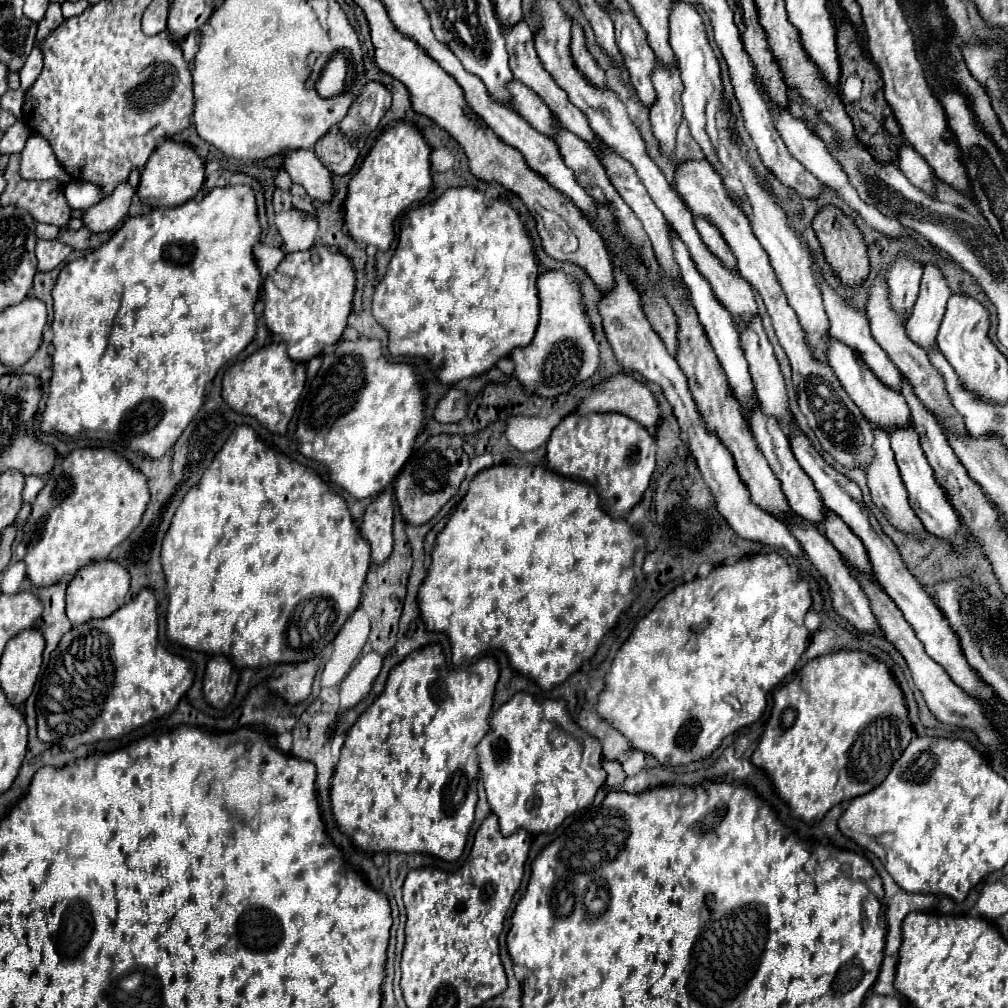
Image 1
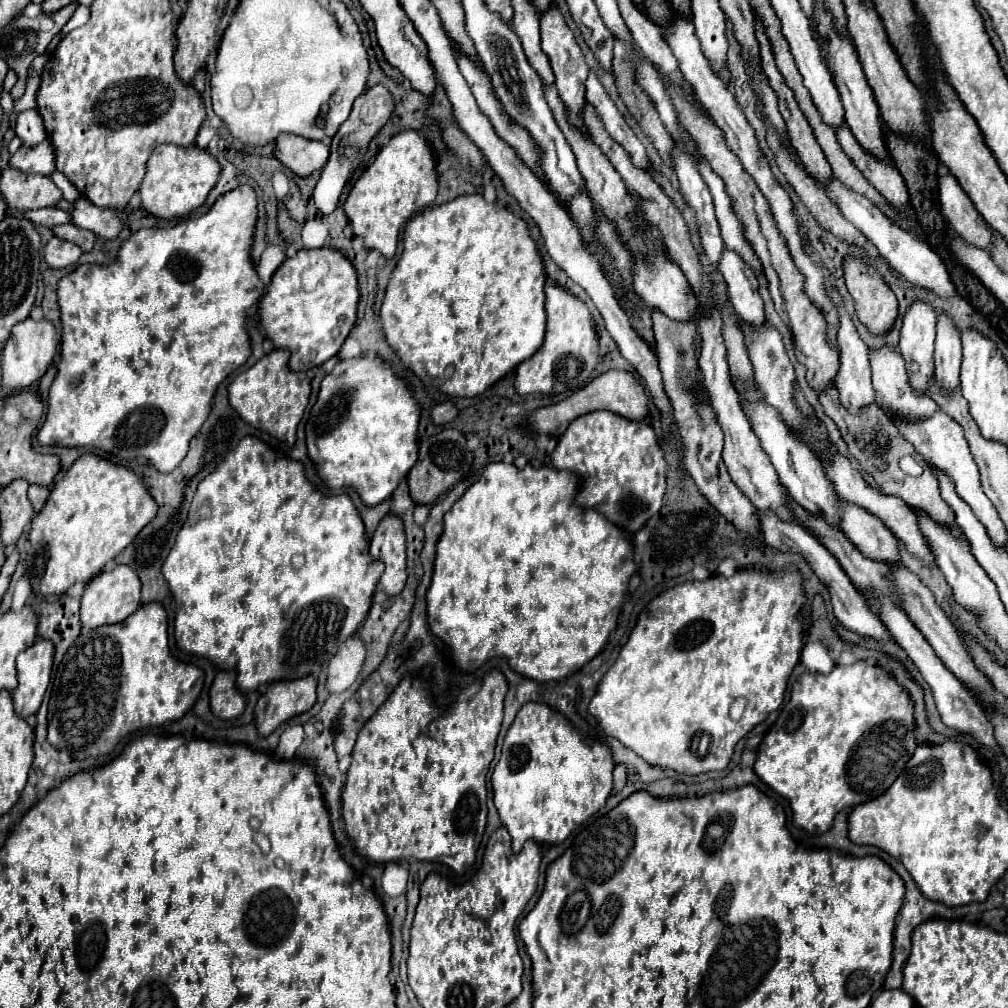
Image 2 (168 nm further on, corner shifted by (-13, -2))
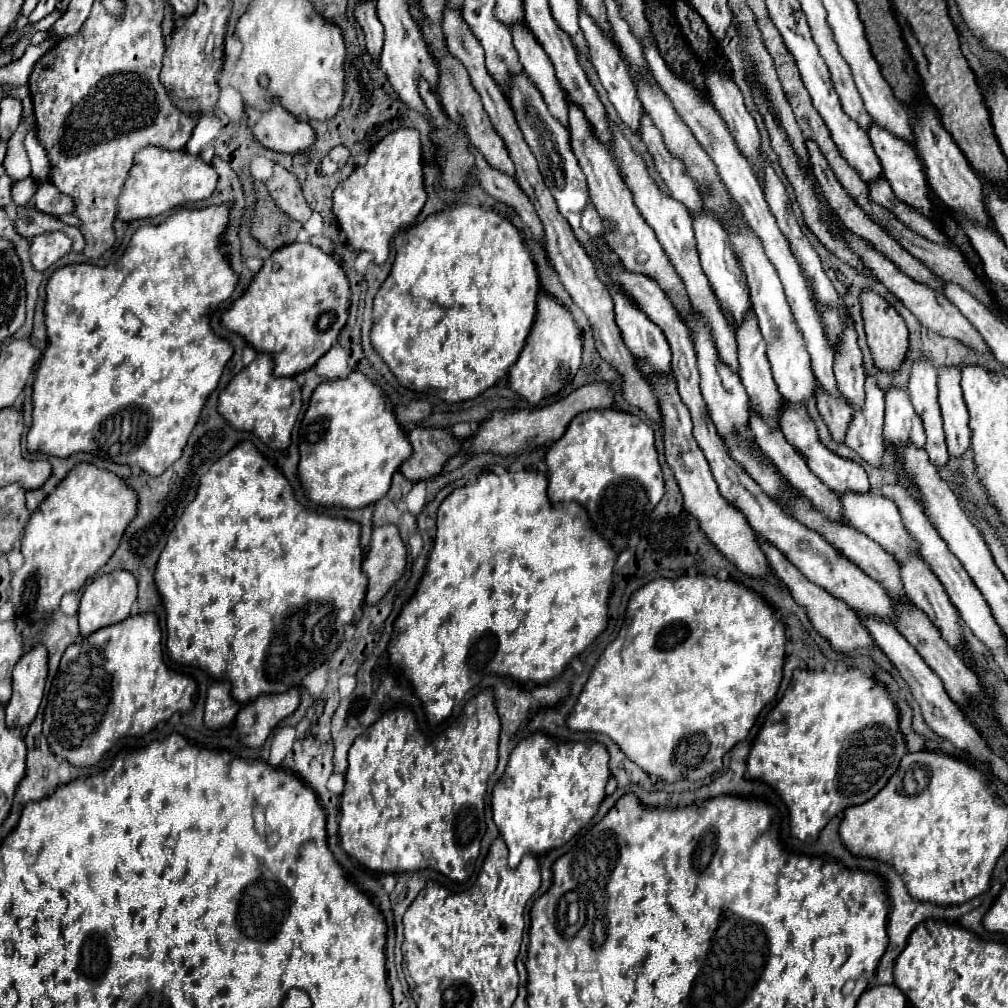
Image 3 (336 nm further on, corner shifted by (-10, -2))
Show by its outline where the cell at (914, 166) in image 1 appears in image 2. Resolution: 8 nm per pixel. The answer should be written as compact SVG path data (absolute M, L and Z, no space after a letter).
M943 176L939 178L939 202L943 214L955 228L955 232L969 244L981 250L993 248L993 232L985 224L985 220L975 210L971 198L959 186L957 178Z

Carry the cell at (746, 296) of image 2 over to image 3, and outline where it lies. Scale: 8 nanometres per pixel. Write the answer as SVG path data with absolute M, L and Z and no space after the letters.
M746 312L746 316L742 318L742 322L736 328L736 344L738 344L738 360L740 360L740 378L742 384L750 396L750 404L752 408L756 408L756 412L760 412L762 416L766 416L766 420L774 426L778 426L778 410L782 404L782 396L774 384L772 372L770 372L770 362L766 358L766 342L758 330L758 318L754 312Z

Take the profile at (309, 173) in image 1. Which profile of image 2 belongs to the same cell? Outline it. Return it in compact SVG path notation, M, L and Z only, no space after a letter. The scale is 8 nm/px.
M281 134L275 140L273 154L285 168L305 178L325 166L329 158L329 148L317 140L305 140L295 134Z

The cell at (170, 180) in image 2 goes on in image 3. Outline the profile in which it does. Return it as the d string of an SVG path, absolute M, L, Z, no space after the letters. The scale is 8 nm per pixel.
M146 146L134 156L134 166L124 186L124 194L118 200L118 218L124 222L138 218L156 218L172 208L208 200L216 188L216 172L212 164L206 164L200 156L192 156L186 150L164 150L158 146Z

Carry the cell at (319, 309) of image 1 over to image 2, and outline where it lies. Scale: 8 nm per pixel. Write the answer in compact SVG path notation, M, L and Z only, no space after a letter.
M317 248L317 250L299 250L293 258L287 258L271 278L267 292L259 300L259 324L265 330L267 338L273 342L275 348L285 348L291 352L289 368L291 370L311 370L321 366L325 360L333 358L341 344L345 342L347 334L351 332L355 318L357 318L357 302L359 302L359 288L357 288L357 274L353 264L333 248Z

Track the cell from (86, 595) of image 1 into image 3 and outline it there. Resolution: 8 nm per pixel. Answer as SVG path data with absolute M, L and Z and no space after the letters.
M114 570L110 574L102 574L102 576L94 578L84 588L84 594L80 598L80 610L78 610L80 634L88 636L88 634L96 632L98 628L112 626L112 624L126 620L132 612L134 602L136 602L136 590L138 590L138 582L136 582L134 574L130 574L126 570Z

